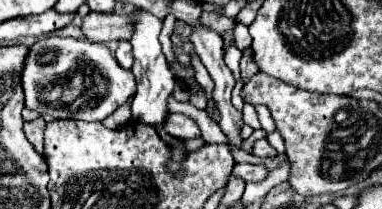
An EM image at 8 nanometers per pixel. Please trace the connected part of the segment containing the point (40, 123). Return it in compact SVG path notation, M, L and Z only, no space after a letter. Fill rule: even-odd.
M37 119L37 121L31 121L31 123L25 123L25 135L27 139L31 141L31 145L41 153L45 155L43 151L43 129L45 129L45 119Z

